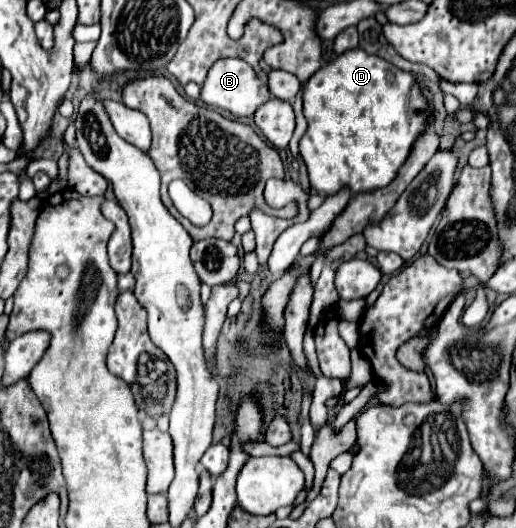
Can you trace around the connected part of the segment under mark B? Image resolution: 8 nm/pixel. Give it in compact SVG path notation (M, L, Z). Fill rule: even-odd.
M220 59L218 63L214 63L210 67L206 83L200 91L200 99L210 107L226 109L234 117L252 117L254 111L270 99L270 91L266 87L266 83L260 81L260 77L252 69L252 65L248 65L246 61L242 61L242 59Z

